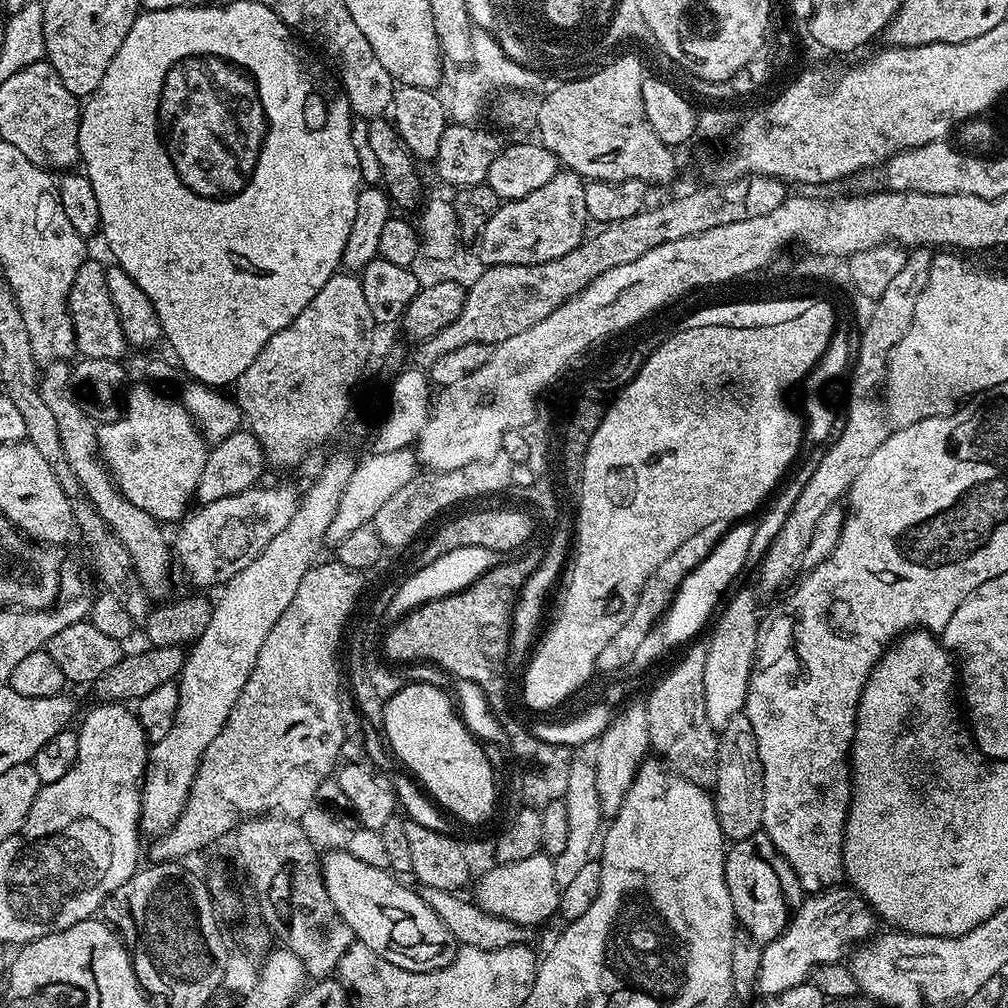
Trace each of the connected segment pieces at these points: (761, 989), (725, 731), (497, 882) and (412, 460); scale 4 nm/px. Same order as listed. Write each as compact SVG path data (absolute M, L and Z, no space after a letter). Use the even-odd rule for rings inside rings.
M829 888L827 892L817 892L801 900L784 933L763 945L755 989L761 997L777 996L782 990L790 990L790 986L805 983L815 968L841 963L853 946L873 935L874 916L864 897L851 891L840 891L844 890Z
M738 715L730 718L724 728L719 729L720 745L718 746L718 766L716 767L716 783L714 799L716 802L716 817L718 826L722 826L722 834L729 841L735 842L750 834L761 831L762 828L762 798L764 797L764 775L762 762L758 758L758 746L754 738L754 726L750 726L750 718Z
M543 851L535 852L522 862L497 863L496 868L484 872L476 884L475 903L482 911L500 919L523 926L540 924L555 917L560 910L560 887L554 882L553 857Z
M411 447L398 448L389 452L373 451L371 455L355 465L346 488L342 490L338 508L334 513L334 518L331 519L328 530L326 540L329 545L334 546L338 542L342 542L342 538L346 538L346 534L358 530L358 526L372 524L376 519L378 509L397 490L402 490L402 486L406 486L406 482L410 482L418 474L416 453Z

